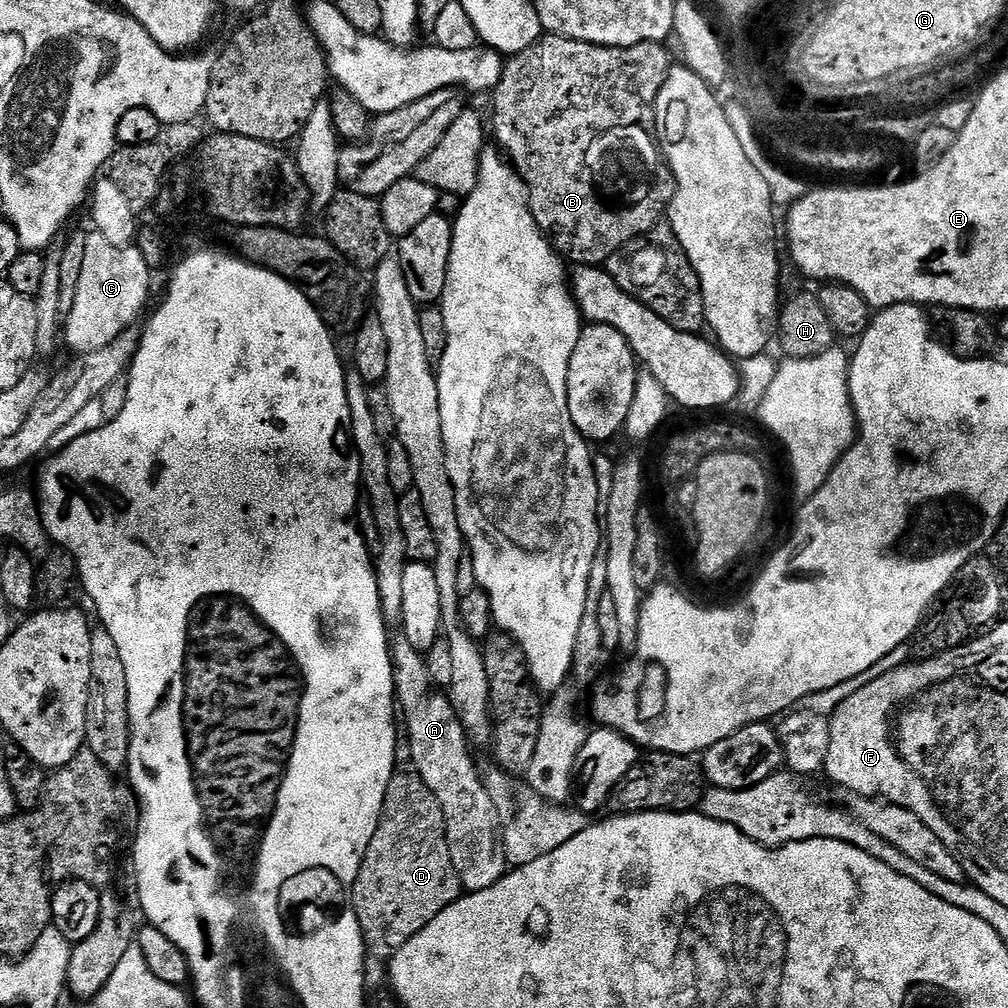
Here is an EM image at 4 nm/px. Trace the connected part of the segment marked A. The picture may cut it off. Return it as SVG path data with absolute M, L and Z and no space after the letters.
M447 695L422 696L418 704L398 704L402 720L408 723L408 748L412 751L414 771L430 786L446 822L450 862L461 885L468 892L481 892L494 886L509 871L503 852L502 827L490 795L479 777L477 761L468 749L466 724Z

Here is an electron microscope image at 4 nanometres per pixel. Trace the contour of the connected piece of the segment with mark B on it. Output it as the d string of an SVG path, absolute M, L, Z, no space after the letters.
M545 35L531 44L526 50L515 53L505 63L504 73L498 86L491 93L492 120L490 116L490 132L496 135L495 143L499 151L506 154L520 179L524 181L528 203L536 225L541 232L552 241L561 257L573 260L576 266L600 266L611 261L612 256L623 244L628 244L645 232L652 231L665 219L666 213L676 196L676 179L668 168L660 145L653 135L654 109L656 99L668 77L670 61L663 43L635 44L629 48L603 48L601 44L587 44L581 40L571 40L565 36Z

